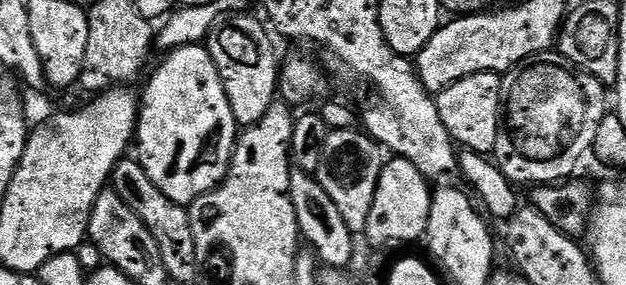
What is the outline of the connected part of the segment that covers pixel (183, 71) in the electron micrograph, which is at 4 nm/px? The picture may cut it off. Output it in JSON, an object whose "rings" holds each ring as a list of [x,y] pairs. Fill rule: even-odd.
{"rings":[[[205,46],[177,47],[165,58],[166,60],[155,69],[146,92],[143,90],[140,95],[136,158],[148,173],[148,177],[152,177],[156,189],[164,193],[164,197],[189,205],[226,178],[240,128],[232,117],[232,105],[228,105],[228,93],[224,93],[220,73]]]}

